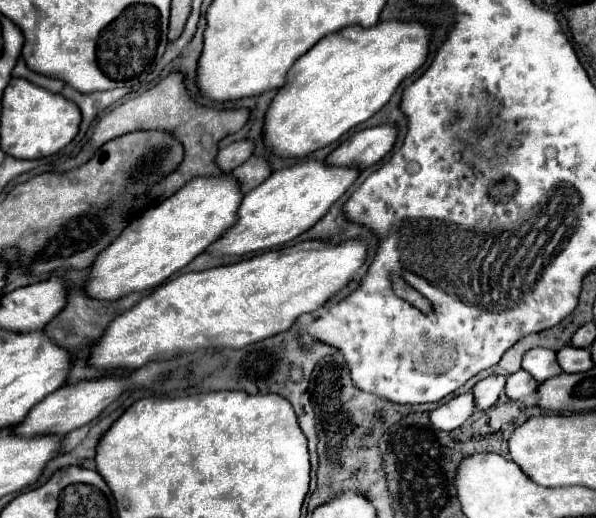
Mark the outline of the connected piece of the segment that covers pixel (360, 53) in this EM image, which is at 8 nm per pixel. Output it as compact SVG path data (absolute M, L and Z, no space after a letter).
M391 20L371 28L351 26L319 40L293 64L285 84L271 100L263 122L265 148L279 158L305 158L369 120L389 102L397 86L425 62L429 34L425 24Z

